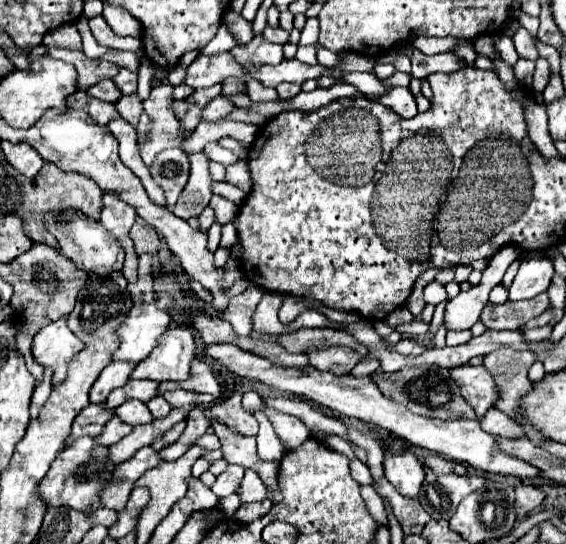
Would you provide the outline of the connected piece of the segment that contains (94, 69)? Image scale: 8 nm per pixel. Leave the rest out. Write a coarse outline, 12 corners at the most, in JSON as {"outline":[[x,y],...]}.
{"outline":[[49,48],[49,56],[77,66],[81,90],[113,78],[119,66],[93,60],[83,50]]}

